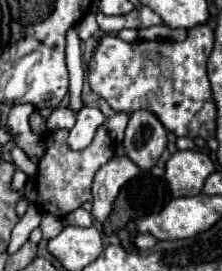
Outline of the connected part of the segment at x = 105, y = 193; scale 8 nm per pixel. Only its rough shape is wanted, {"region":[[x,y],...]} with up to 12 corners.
{"region":[[113,156],[93,180],[91,216],[105,222],[121,186],[139,174],[129,156]]}

